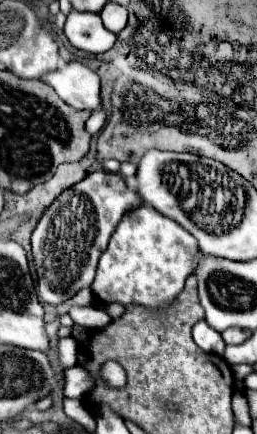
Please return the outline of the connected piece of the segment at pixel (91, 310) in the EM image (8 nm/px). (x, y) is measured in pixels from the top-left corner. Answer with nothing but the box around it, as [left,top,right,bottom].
[69,307,108,329]

